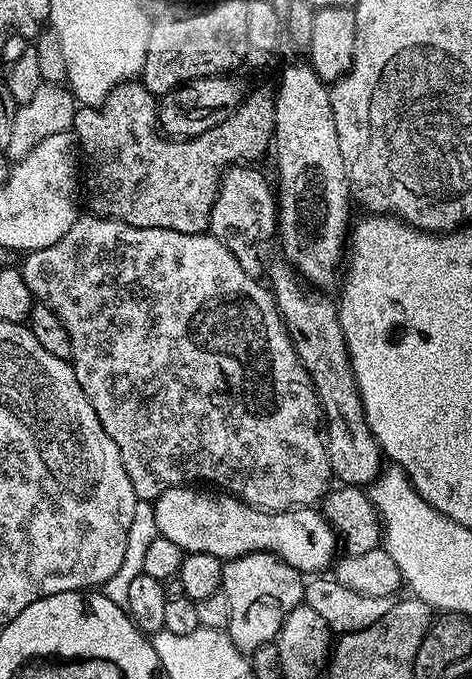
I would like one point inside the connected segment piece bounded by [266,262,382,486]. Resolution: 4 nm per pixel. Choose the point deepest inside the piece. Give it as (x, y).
(313, 323)

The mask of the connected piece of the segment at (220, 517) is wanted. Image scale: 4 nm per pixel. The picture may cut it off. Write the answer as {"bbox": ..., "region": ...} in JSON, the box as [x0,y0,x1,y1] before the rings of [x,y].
{"bbox":[152,487,338,574],"region":[[[199,487],[171,488],[163,492],[152,504],[160,535],[170,538],[170,542],[178,542],[178,546],[186,554],[189,552],[214,554],[214,558],[227,562],[251,552],[288,552],[288,548],[292,548],[292,556],[296,556],[296,552],[300,552],[300,556],[304,556],[304,560],[308,560],[308,564],[312,564],[312,574],[324,572],[320,566],[320,564],[324,566],[324,560],[333,563],[328,559],[328,552],[334,556],[337,555],[338,541],[335,532],[328,536],[328,548],[324,548],[324,544],[316,544],[316,536],[312,536],[312,544],[304,544],[304,548],[296,548],[296,540],[292,540],[292,536],[296,536],[296,532],[292,532],[292,528],[296,528],[296,524],[288,524],[288,520],[292,520],[291,512],[261,512],[259,508],[251,508],[244,501],[236,499],[235,496],[229,496],[223,491],[204,490],[208,492],[199,492],[196,488]]]}

